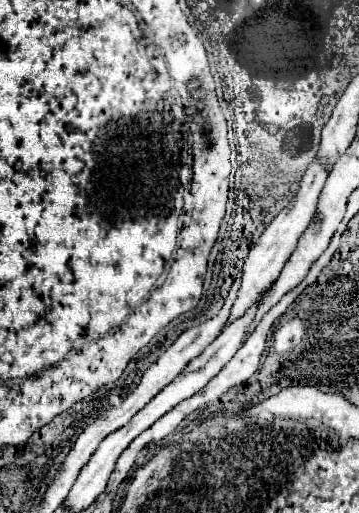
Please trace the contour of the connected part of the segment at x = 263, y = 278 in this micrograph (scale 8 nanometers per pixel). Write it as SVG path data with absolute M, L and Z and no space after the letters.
M313 160L303 176L303 182L301 182L301 188L297 192L297 196L293 198L291 206L287 206L285 210L281 210L275 220L267 226L267 230L261 234L261 238L257 240L257 244L249 250L247 254L247 260L243 264L243 276L241 276L241 286L239 286L239 292L237 292L237 300L231 308L231 314L229 314L229 320L227 320L227 326L235 320L239 320L255 302L257 298L269 290L269 286L275 282L275 278L279 276L279 270L285 266L287 262L287 256L291 256L291 252L295 250L297 246L297 240L299 236L303 234L303 230L307 228L311 216L315 214L315 206L317 206L317 200L319 200L319 194L321 194L321 188L327 180L327 172L323 166L319 166L317 160Z

